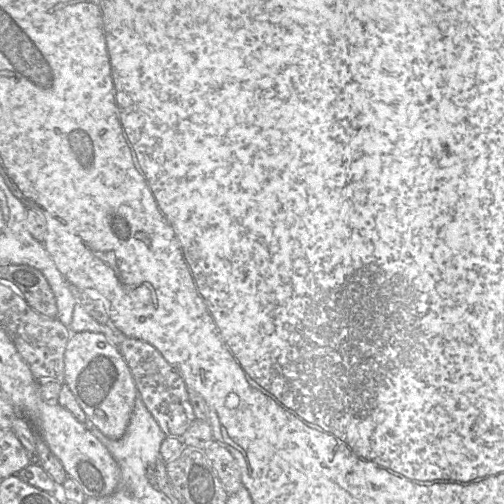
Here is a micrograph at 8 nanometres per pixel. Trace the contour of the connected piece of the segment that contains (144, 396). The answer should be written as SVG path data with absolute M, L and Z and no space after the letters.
M125 337L118 348L131 370L142 401L162 431L168 437L182 437L196 416L181 374L155 347L143 340Z

